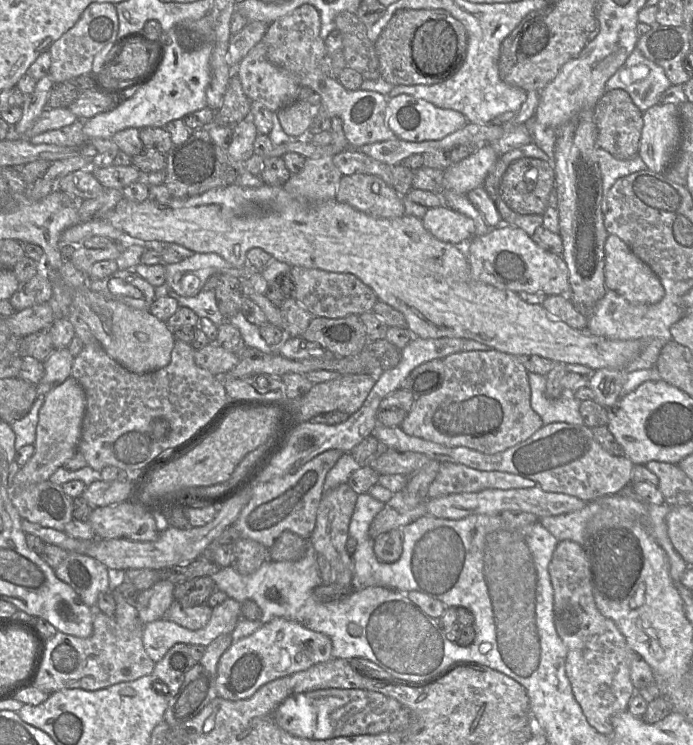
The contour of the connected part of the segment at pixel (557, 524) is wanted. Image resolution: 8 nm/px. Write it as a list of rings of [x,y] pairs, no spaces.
[[[597,501],[587,502],[586,506],[568,514],[539,518],[541,523],[558,541],[571,540],[582,547],[585,529],[590,518],[599,509]]]

